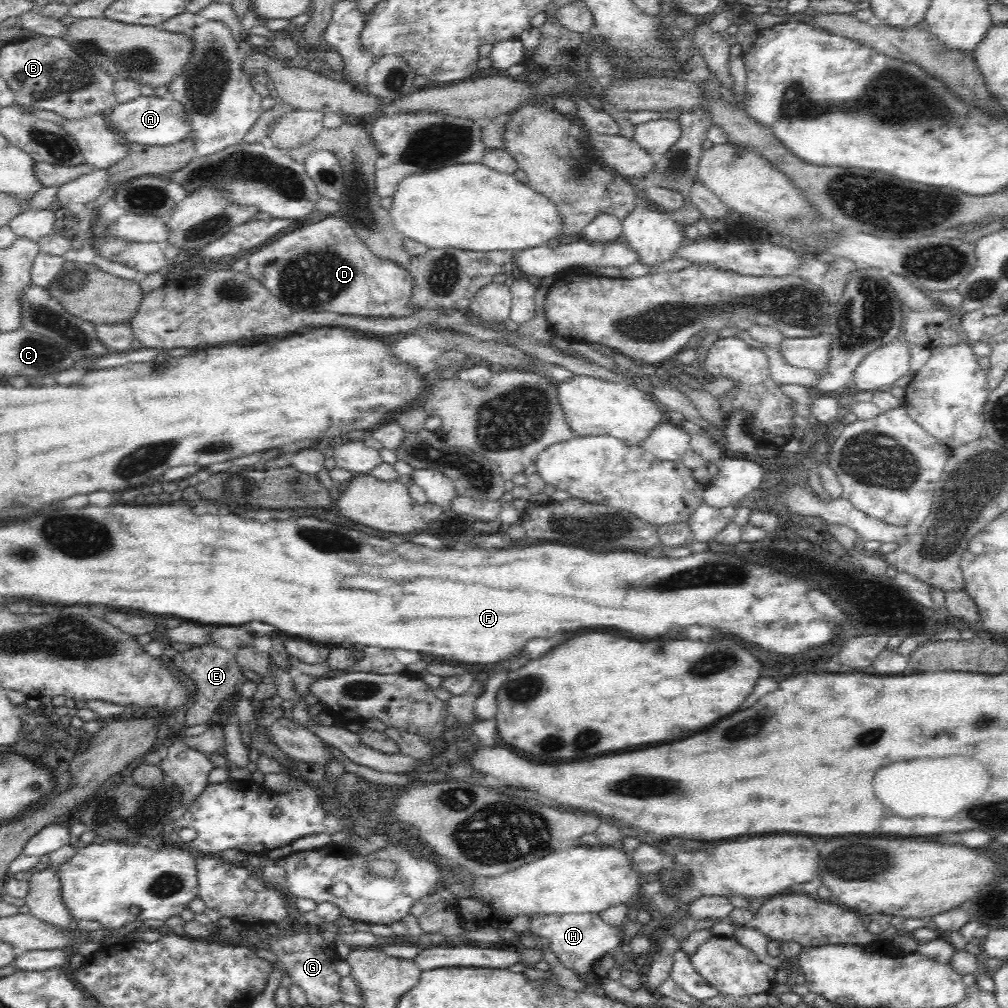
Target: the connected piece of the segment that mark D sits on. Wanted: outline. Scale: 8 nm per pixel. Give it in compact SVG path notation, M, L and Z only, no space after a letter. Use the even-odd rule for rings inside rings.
M330 216L330 218L324 218L322 222L316 222L316 224L310 224L310 226L306 226L306 228L294 230L294 232L290 232L290 234L278 238L276 242L268 244L266 248L258 248L258 250L248 253L245 257L247 259L247 275L264 284L278 300L281 300L296 312L336 312L336 314L346 314L346 316L374 316L374 318L376 318L376 316L382 316L384 318L396 316L396 318L398 318L399 316L406 316L413 312L413 310L408 307L408 300L410 300L412 294L413 274L400 267L400 265L396 265L394 261L383 261L376 257L376 255L366 247L364 241L356 236L356 233L354 233L354 229L350 227L350 224L344 222L342 218Z

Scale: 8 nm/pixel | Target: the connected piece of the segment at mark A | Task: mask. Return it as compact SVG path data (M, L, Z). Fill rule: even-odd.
M160 92L155 96L137 96L130 102L117 104L107 116L107 124L117 135L122 135L126 144L140 146L170 146L186 140L190 135L190 125L186 121L184 107Z

